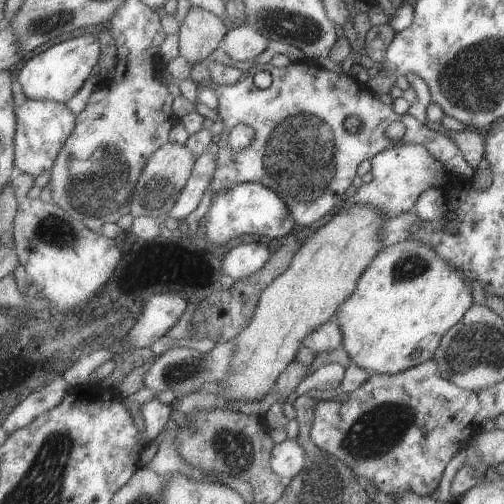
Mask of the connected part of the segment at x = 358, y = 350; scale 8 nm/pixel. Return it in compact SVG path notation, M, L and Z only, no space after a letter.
M403 240L380 249L358 276L355 288L333 314L342 336L342 348L348 354L350 364L380 375L394 375L426 360L433 353L442 334L456 323L472 305L468 282L427 245Z

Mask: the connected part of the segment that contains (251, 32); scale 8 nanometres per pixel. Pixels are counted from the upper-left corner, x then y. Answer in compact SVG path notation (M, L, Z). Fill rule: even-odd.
M247 24L228 29L220 44L222 50L231 60L252 61L261 54L269 41L260 32Z

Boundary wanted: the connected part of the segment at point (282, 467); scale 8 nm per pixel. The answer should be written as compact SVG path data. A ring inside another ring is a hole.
M296 439L275 443L270 450L271 470L280 478L292 479L305 464L305 451Z

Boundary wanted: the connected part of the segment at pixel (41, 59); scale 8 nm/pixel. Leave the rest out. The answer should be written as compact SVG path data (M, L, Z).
M83 34L77 38L59 42L29 58L18 70L17 82L26 99L66 103L91 74L91 68L98 61L99 53L100 44L94 35Z

